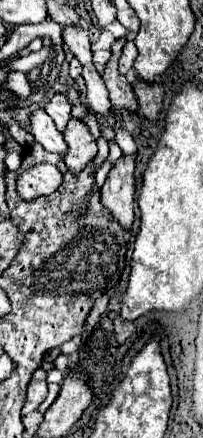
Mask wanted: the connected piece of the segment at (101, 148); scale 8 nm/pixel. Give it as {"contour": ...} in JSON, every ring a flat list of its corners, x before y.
{"contour":[[101,136,97,140,97,147,98,147,98,152,97,152,96,157,94,158,94,161,96,164,96,172,102,167,102,162,104,162,104,160,109,155,108,141]]}

